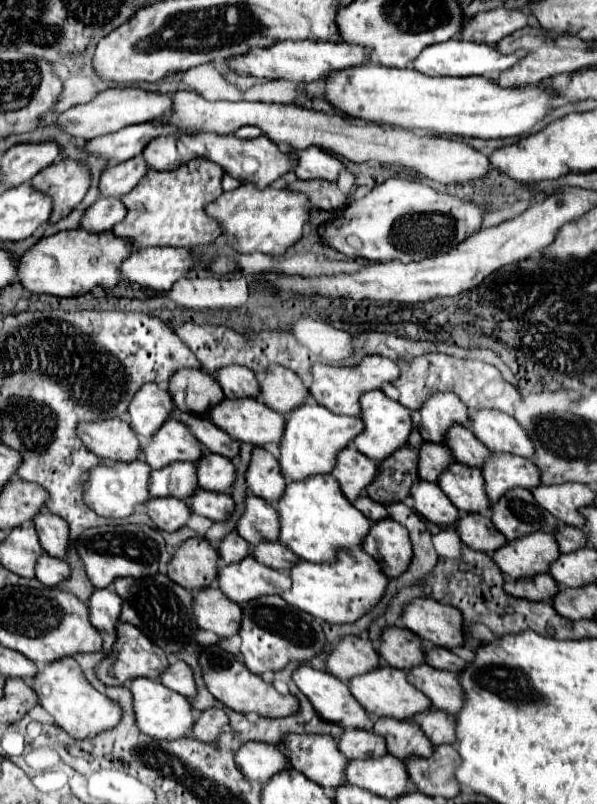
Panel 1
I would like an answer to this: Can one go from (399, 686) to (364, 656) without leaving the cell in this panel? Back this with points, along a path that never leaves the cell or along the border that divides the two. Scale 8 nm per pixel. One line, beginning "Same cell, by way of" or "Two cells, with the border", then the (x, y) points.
Two cells, with the border (348, 683), (357, 676), (362, 676), (363, 674), (373, 672), (373, 670), (378, 670), (383, 664)

